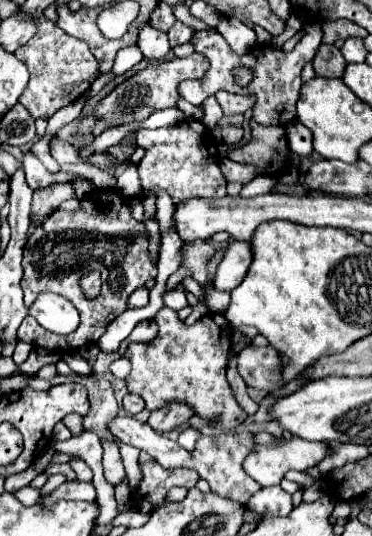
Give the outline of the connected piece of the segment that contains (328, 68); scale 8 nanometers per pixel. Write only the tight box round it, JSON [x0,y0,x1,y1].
[314,43,346,77]

